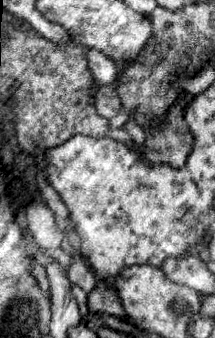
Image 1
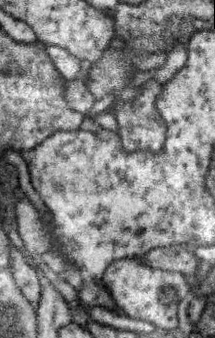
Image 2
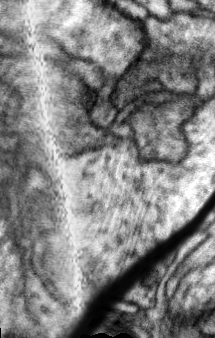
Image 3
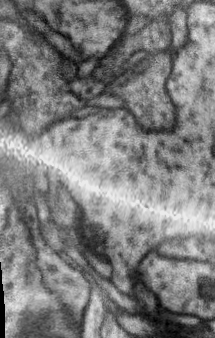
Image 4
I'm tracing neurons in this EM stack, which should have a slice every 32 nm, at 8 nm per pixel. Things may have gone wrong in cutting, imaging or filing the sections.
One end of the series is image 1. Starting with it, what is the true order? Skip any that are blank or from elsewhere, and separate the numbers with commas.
1, 2, 3, 4

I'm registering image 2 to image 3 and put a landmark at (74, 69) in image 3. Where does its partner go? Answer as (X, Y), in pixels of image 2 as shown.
(46, 55)

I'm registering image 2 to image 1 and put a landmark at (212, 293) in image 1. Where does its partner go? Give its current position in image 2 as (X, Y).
(200, 276)

